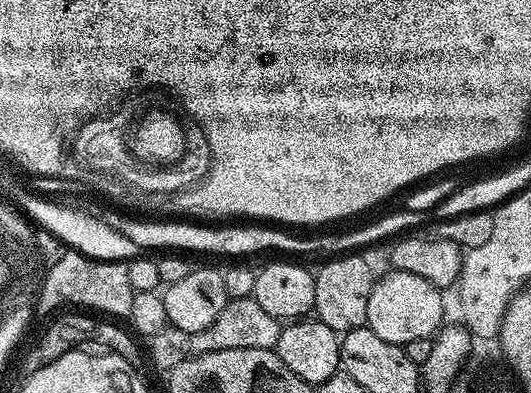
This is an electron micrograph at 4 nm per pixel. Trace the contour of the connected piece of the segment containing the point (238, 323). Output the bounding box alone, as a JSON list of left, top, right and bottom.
[149,299,283,372]

